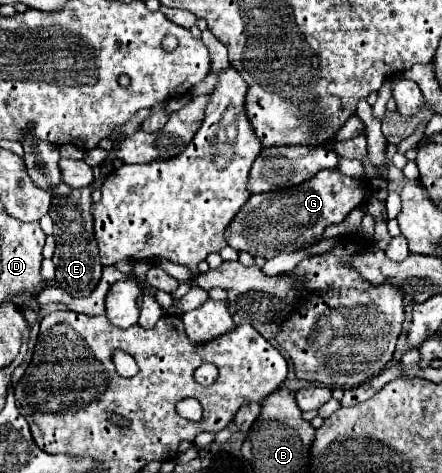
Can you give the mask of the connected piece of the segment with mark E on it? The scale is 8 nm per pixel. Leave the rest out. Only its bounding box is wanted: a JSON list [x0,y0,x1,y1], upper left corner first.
[50,187,102,297]

